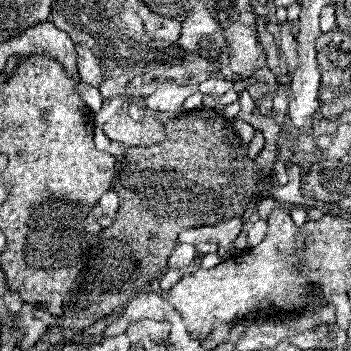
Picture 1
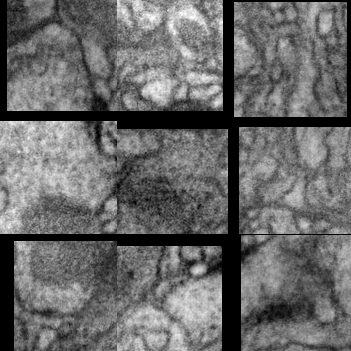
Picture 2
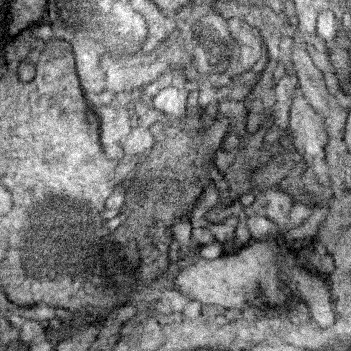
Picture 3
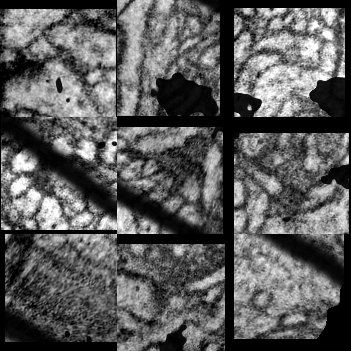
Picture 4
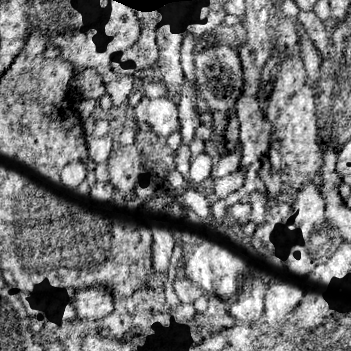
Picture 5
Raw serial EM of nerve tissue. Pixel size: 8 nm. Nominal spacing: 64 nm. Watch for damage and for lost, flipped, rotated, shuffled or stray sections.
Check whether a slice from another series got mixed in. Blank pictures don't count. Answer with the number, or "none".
none

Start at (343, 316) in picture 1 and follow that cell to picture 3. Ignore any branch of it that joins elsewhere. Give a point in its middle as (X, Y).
(345, 236)

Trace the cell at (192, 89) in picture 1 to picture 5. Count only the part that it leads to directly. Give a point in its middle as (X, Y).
(162, 116)

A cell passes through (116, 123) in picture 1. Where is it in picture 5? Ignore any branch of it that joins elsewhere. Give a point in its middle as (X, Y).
(126, 165)

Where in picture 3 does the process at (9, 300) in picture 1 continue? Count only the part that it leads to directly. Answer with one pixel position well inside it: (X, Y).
(40, 312)

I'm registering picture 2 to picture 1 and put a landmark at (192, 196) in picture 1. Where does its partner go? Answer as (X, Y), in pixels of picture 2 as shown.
(179, 206)

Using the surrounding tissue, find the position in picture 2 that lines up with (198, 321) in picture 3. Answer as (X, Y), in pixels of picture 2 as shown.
(184, 341)

